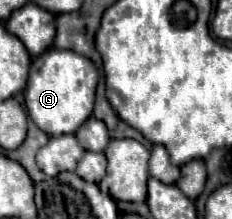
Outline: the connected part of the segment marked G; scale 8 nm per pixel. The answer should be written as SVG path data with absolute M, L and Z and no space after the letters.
M49 48L33 58L25 88L25 108L28 116L49 136L73 134L91 114L95 102L99 72L95 64L73 50Z

